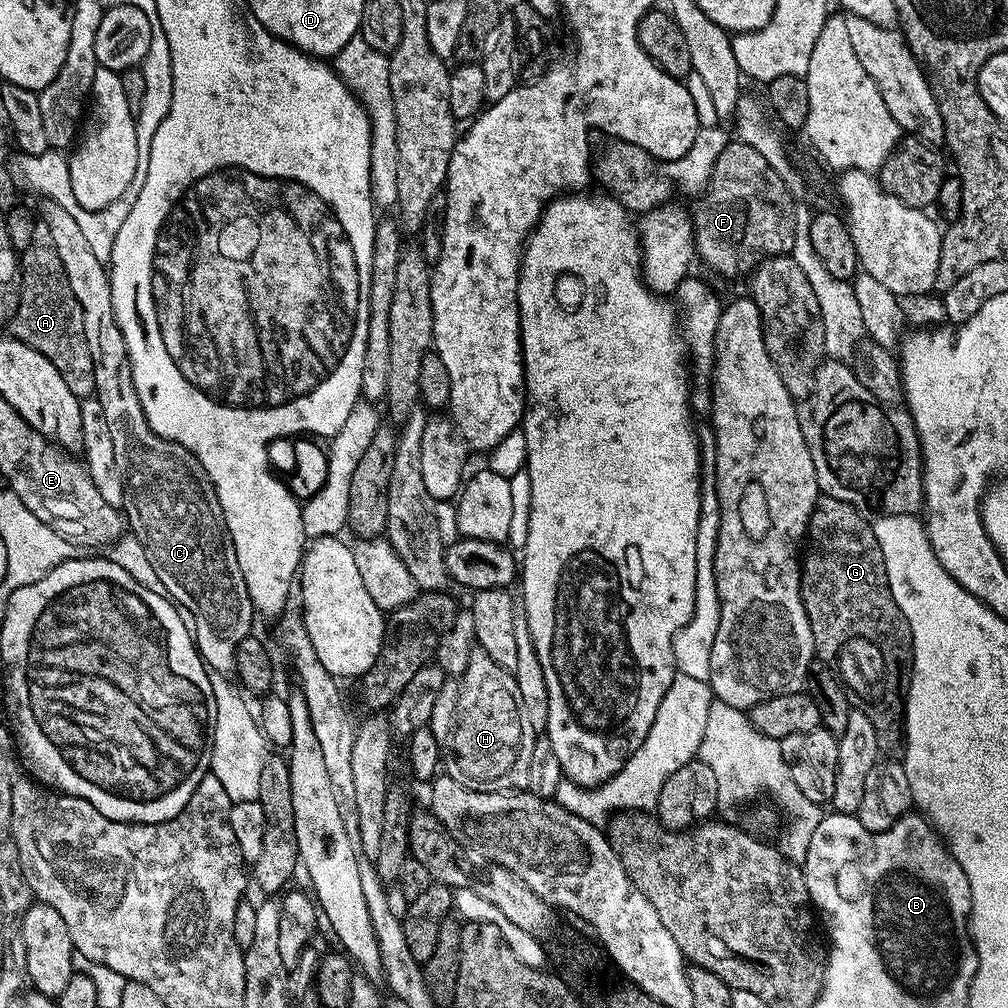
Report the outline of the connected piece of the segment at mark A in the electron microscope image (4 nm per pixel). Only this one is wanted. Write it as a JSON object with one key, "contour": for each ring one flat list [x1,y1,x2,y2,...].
{"contour":[[37,238,32,245,23,249,18,260,18,279,20,282,20,305,10,321,11,335,17,340,26,342,26,346,34,346,38,354,46,354,50,362,54,362,54,370,62,374,66,386,75,396,88,398,95,393,94,358,90,358,90,346,86,346,86,326,82,326,82,306,78,306,78,298,74,298,74,290,70,290,70,282,66,282,66,270,62,270,62,258,58,258,58,250,54,250,51,240]]}

